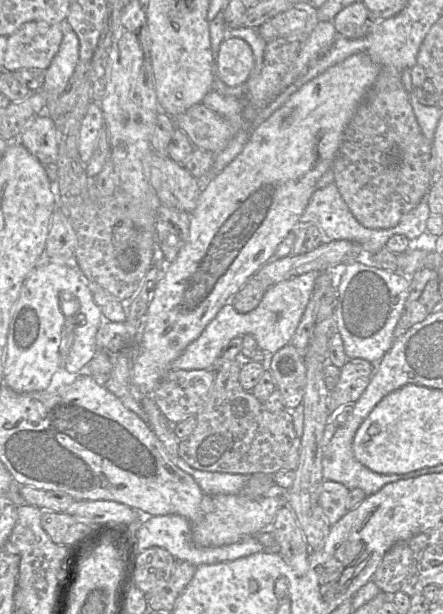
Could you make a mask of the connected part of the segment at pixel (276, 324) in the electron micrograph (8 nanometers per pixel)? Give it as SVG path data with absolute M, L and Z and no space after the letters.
M309 271L274 284L265 292L259 305L247 313L238 312L233 303L228 302L205 327L200 336L190 343L183 353L172 362L171 368L184 370L211 369L222 350L237 336L252 335L259 349L265 353L275 353L283 346L291 343L310 300L319 273Z

